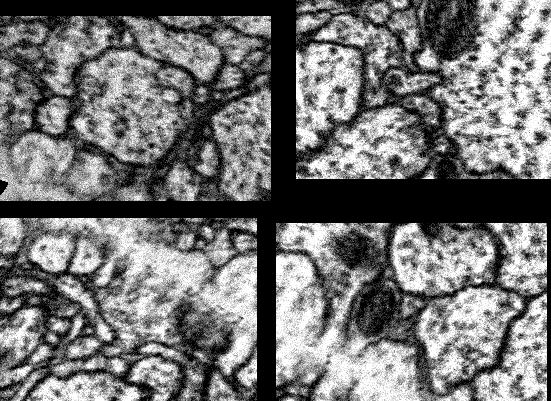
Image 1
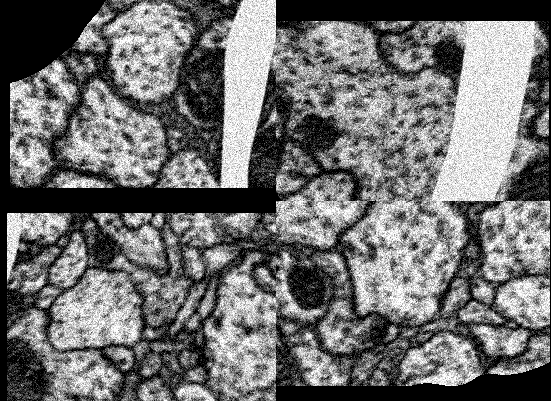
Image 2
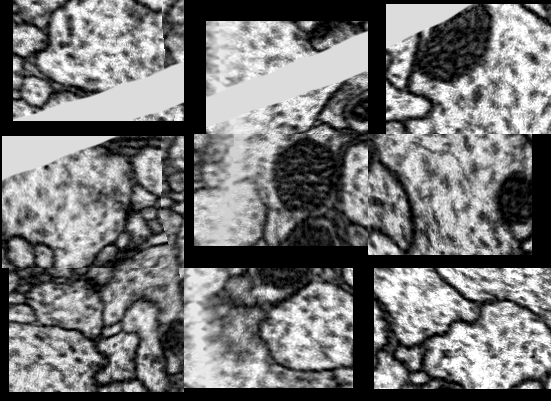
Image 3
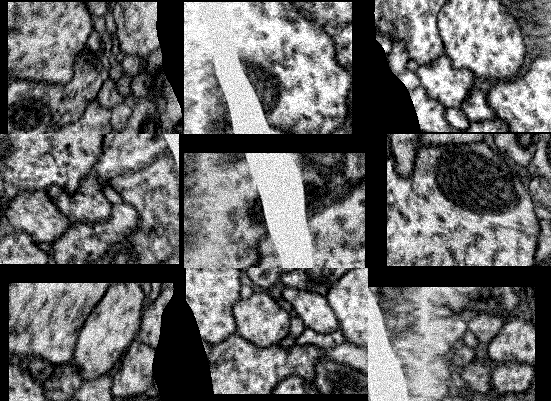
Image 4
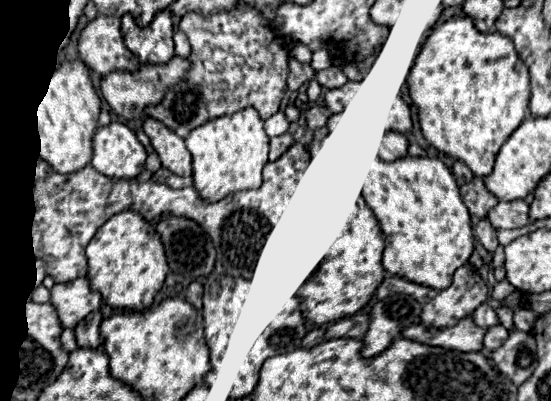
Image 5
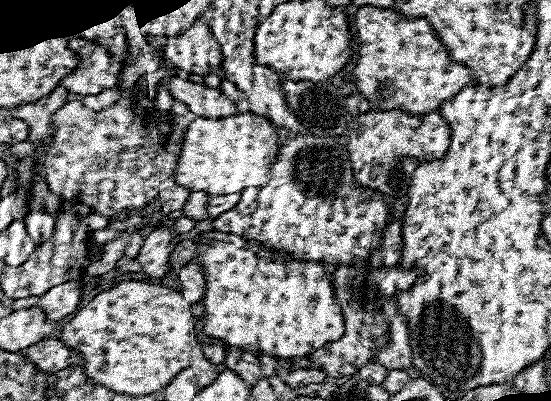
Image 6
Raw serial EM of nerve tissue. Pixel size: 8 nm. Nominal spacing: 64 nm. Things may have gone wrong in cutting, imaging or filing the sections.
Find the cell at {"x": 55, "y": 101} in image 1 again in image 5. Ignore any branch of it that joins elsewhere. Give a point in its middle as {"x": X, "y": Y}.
{"x": 483, "y": 5}

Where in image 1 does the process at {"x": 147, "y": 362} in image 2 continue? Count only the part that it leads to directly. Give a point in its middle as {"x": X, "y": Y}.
{"x": 209, "y": 195}

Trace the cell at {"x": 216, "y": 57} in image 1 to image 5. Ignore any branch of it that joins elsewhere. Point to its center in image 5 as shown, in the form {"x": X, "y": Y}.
{"x": 527, "y": 156}

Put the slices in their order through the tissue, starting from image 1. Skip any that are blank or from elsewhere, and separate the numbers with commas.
1, 6, 5, 4, 3, 2

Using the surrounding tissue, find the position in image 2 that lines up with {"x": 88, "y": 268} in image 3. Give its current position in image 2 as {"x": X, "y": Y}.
{"x": 215, "y": 266}

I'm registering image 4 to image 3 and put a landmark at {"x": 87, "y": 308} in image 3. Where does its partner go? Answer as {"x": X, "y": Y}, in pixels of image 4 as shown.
{"x": 136, "y": 158}

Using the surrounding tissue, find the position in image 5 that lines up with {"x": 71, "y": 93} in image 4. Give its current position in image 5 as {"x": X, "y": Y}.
{"x": 446, "y": 300}

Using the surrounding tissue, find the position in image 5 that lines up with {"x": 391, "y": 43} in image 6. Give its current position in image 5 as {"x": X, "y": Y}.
{"x": 137, "y": 344}

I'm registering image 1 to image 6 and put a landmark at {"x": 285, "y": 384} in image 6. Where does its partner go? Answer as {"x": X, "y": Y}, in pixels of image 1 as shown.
{"x": 258, "y": 54}

